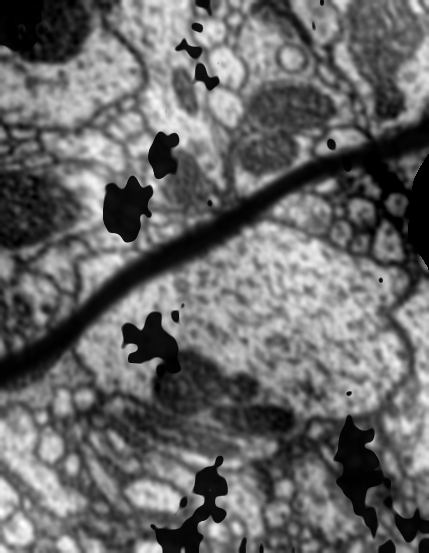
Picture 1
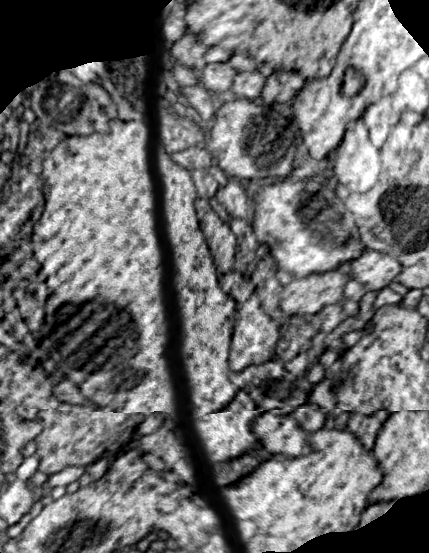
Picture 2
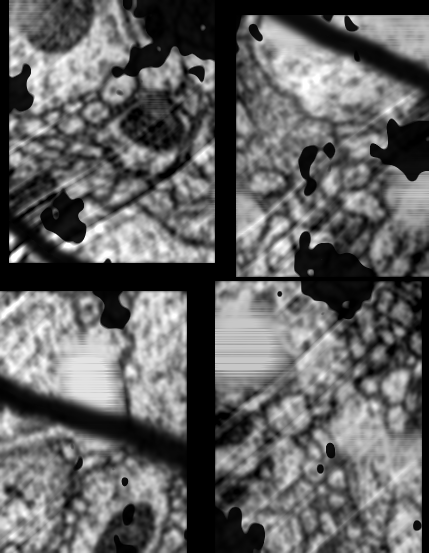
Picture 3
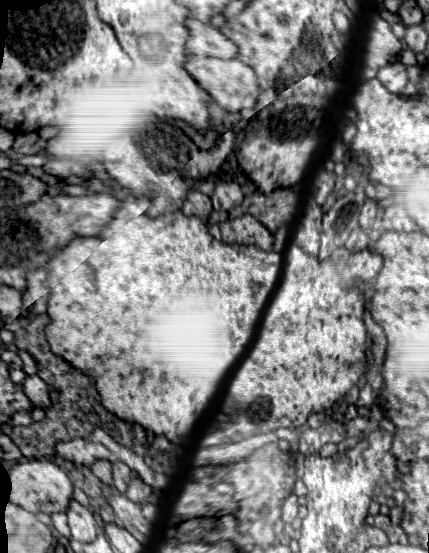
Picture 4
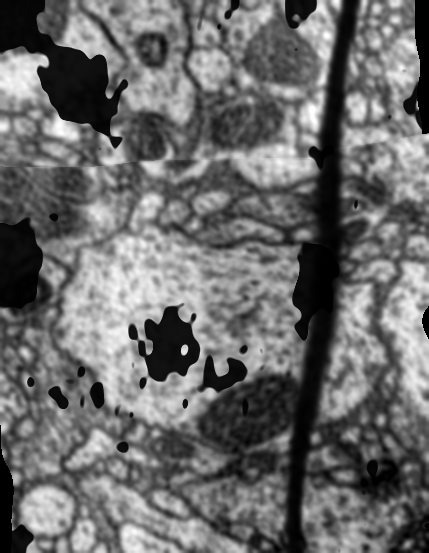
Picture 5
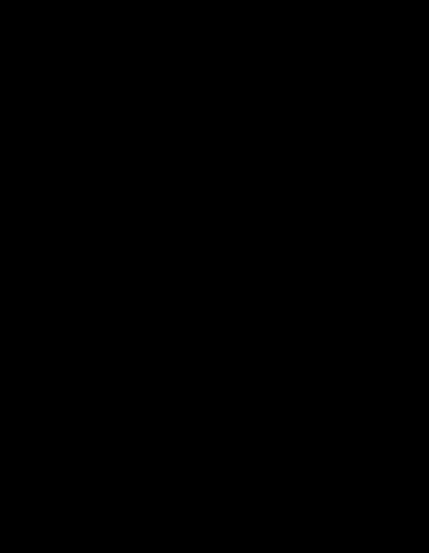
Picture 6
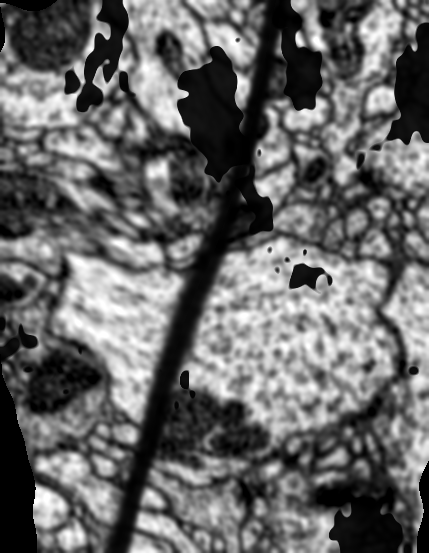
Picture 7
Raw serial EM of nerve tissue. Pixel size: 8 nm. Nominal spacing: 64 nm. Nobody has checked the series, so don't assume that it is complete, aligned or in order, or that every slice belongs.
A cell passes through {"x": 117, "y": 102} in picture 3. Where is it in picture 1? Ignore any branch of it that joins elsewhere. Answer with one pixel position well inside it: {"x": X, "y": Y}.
{"x": 143, "y": 149}

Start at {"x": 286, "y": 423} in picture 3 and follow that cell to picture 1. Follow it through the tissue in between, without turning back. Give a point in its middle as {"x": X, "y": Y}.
{"x": 345, "y": 143}

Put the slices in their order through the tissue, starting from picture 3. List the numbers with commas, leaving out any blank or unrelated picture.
3, 2, 4, 5, 7, 1

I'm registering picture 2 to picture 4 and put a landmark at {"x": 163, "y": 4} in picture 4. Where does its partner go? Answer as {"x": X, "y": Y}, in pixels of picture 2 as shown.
{"x": 390, "y": 70}

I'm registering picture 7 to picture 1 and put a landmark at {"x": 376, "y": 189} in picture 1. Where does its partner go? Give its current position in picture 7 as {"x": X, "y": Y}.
{"x": 368, "y": 194}

